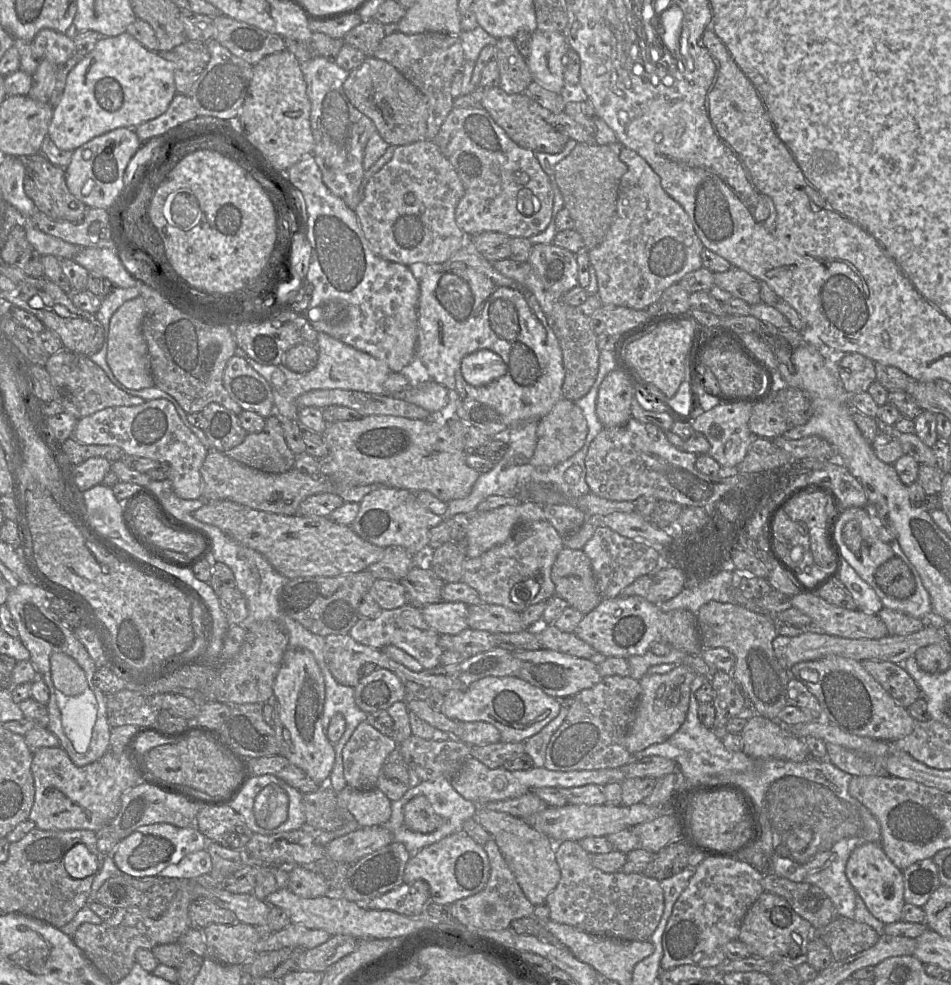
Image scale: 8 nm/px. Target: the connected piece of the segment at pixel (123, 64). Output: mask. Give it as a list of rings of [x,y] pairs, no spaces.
[[[131,34],[102,37],[94,50],[80,60],[70,71],[66,86],[53,109],[48,137],[61,150],[74,151],[91,139],[120,127],[136,128],[162,115],[178,93],[174,80],[175,66],[160,52],[146,49]]]

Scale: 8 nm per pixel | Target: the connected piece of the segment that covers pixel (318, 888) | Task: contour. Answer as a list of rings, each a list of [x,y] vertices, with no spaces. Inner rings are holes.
[[[302,866],[288,867],[290,889],[302,898],[317,898],[330,894],[330,887],[322,875]]]

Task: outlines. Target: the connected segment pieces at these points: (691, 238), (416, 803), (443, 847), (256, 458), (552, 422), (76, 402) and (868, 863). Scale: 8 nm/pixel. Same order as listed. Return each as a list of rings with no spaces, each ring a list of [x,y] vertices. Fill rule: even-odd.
[[[622,147],[619,158],[627,165],[627,172],[622,176],[618,188],[614,220],[604,241],[588,252],[589,261],[596,272],[602,305],[646,310],[659,301],[668,287],[678,283],[686,274],[703,267],[701,254],[705,247],[684,209],[665,192],[659,176],[649,164],[626,147]]]
[[[423,795],[413,798],[404,806],[403,816],[406,828],[413,832],[429,833],[440,826],[440,817]]]
[[[464,830],[448,835],[440,841],[411,854],[406,864],[403,881],[424,880],[430,886],[430,899],[436,904],[453,904],[484,889],[490,875],[490,864],[483,846],[476,843]]]
[[[272,415],[266,418],[265,426],[261,432],[248,433],[240,445],[225,453],[242,464],[270,474],[280,474],[291,470],[296,457],[286,443],[280,420]]]
[[[561,398],[551,411],[538,421],[537,444],[530,464],[539,471],[547,471],[577,453],[583,447],[587,434],[587,421],[581,408],[573,401]]]
[[[62,350],[51,355],[44,368],[50,376],[53,401],[61,404],[64,412],[73,415],[76,419],[81,419],[108,407],[137,406],[146,401],[141,397],[127,394],[115,386],[104,370],[89,356]]]
[[[866,842],[856,847],[847,860],[845,873],[858,896],[876,919],[884,924],[901,920],[905,904],[902,871],[887,857],[880,843]]]

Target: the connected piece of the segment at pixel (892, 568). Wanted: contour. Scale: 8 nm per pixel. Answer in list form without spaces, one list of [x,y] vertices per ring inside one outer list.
[[[897,556],[886,560],[877,568],[875,581],[885,594],[898,600],[908,599],[916,590],[911,570]]]

